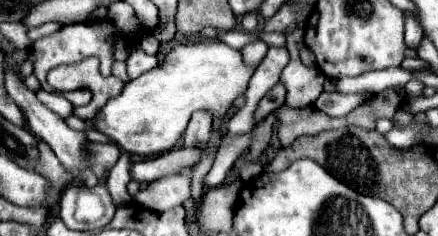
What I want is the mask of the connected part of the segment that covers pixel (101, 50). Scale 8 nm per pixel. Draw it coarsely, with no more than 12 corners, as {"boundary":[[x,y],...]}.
{"boundary":[[108,20],[68,24],[28,50],[34,76],[96,56],[110,76],[112,48],[124,36]]}

